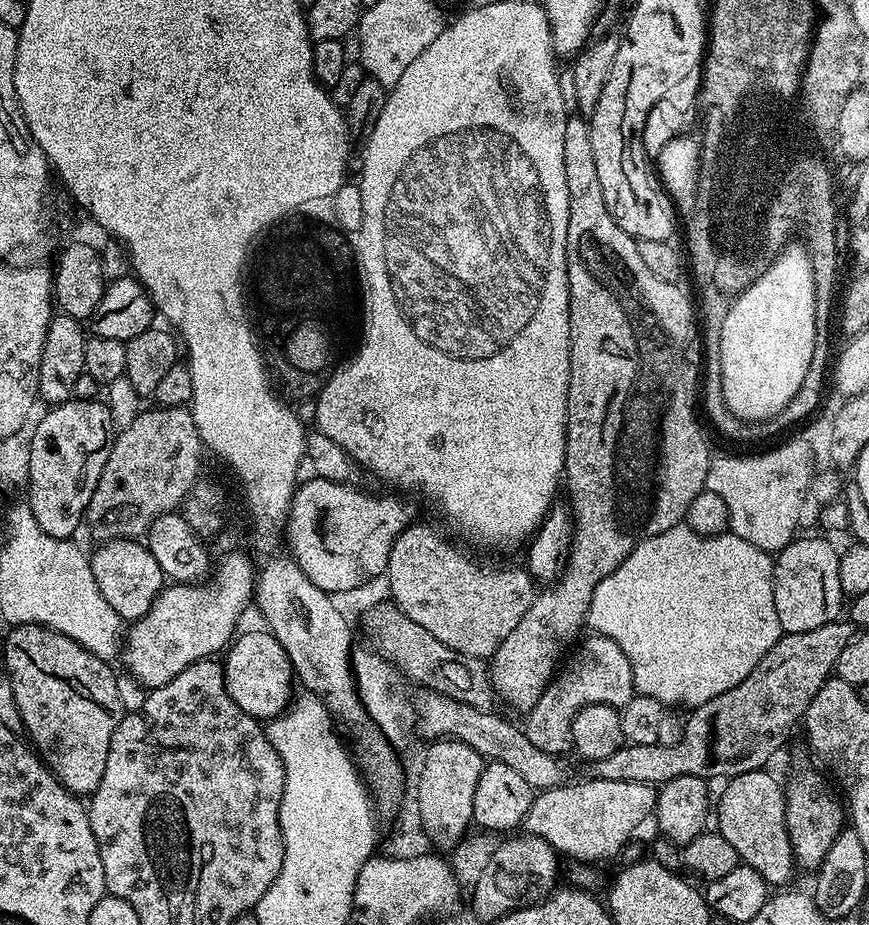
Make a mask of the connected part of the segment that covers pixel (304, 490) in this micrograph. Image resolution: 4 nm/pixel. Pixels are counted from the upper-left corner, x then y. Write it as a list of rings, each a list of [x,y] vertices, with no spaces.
[[[315,476],[303,481],[292,496],[291,510],[285,524],[285,537],[290,542],[289,553],[296,564],[308,578],[323,592],[339,596],[362,587],[366,582],[380,577],[387,571],[390,550],[397,540],[401,530],[413,521],[412,504],[400,494],[376,498],[356,488],[349,483],[330,481]]]

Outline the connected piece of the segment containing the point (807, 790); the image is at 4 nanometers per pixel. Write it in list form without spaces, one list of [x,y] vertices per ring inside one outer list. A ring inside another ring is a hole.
[[[802,768],[795,772],[785,785],[787,802],[787,833],[797,865],[810,871],[819,869],[821,862],[834,840],[843,831],[846,824],[846,810],[843,803],[834,798],[831,790],[822,784],[810,770]]]

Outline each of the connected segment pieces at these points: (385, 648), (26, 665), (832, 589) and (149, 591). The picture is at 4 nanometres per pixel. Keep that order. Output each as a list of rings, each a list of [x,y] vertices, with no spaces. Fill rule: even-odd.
[[[387,603],[370,609],[364,616],[364,636],[369,640],[365,641],[370,645],[372,651],[396,665],[409,681],[412,679],[416,683],[422,684],[420,686],[429,692],[437,692],[446,698],[454,698],[454,702],[462,702],[466,706],[472,706],[483,712],[489,711],[493,707],[492,703],[497,703],[496,690],[492,686],[492,673],[489,665],[483,659],[467,657],[466,654],[450,650],[450,646],[438,642],[438,638],[434,638],[434,634],[430,634],[430,630],[422,630],[422,626],[418,626],[418,622],[406,618],[404,611],[397,608],[395,603]]]
[[[40,624],[12,626],[7,631],[3,671],[12,683],[23,735],[63,788],[81,798],[87,797],[102,782],[106,754],[110,754],[110,738],[114,738],[114,730],[125,714],[118,696],[117,673],[112,672],[112,664],[107,659],[95,656],[66,634]]]
[[[802,536],[789,542],[772,565],[774,610],[778,610],[781,633],[802,634],[806,630],[818,630],[818,626],[826,626],[831,620],[840,620],[846,600],[838,582],[838,548],[820,536]]]
[[[139,539],[106,540],[98,548],[100,549],[90,556],[98,590],[102,592],[111,609],[117,611],[121,621],[135,622],[142,619],[166,587],[166,577],[162,566],[158,566],[158,558],[154,558],[147,543]]]

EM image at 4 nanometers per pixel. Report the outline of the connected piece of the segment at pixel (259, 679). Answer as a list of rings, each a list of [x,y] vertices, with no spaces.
[[[267,630],[242,632],[228,644],[222,656],[226,690],[230,694],[230,698],[234,698],[234,706],[246,710],[246,714],[250,714],[258,721],[267,722],[279,716],[291,703],[294,694],[294,691],[292,692],[292,684],[294,685],[292,663],[286,650],[282,650],[282,642],[278,642],[278,638],[274,638],[271,632]]]

